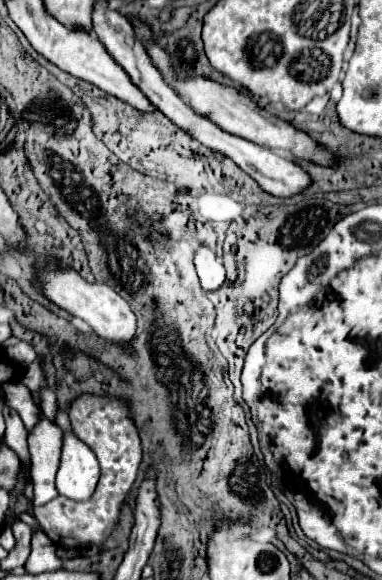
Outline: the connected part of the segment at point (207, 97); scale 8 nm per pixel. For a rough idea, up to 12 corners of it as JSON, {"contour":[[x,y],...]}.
{"contour":[[133,18],[163,78],[221,130],[317,166],[339,164],[307,132],[209,78],[181,78]]}

